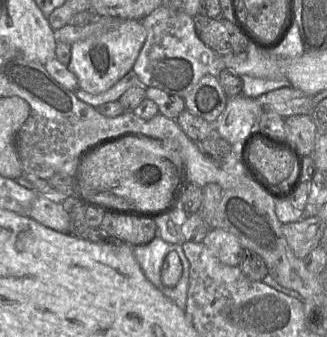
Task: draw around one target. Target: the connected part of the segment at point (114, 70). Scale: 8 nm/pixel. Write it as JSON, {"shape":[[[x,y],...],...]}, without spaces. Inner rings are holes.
{"shape":[[[123,19],[114,29],[98,33],[71,45],[71,61],[68,68],[78,80],[78,88],[99,94],[110,89],[117,81],[132,71],[146,41],[147,31],[141,20]]]}

